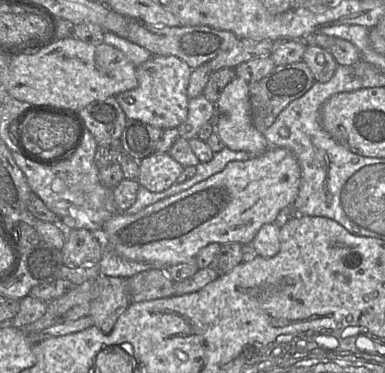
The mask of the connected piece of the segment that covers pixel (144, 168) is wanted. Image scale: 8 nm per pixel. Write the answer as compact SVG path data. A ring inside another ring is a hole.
M153 152L139 162L139 184L151 192L162 192L176 183L184 167L170 154Z

